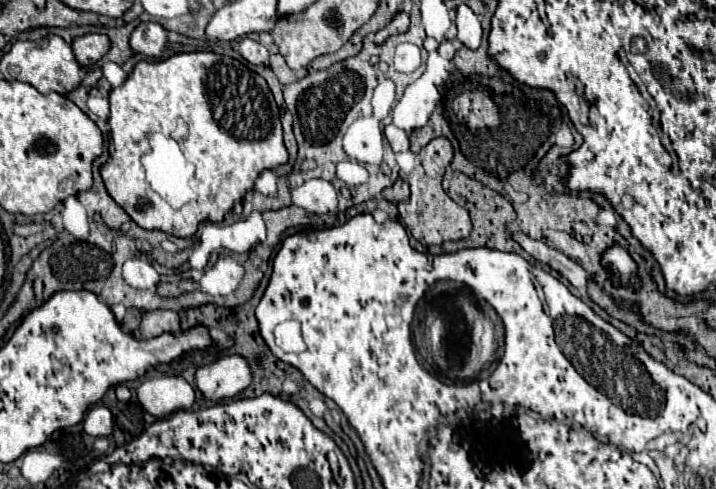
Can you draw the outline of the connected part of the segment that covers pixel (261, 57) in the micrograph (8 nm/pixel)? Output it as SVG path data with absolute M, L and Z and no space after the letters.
M242 38L238 52L240 52L250 64L266 64L266 62L268 62L268 50L266 50L260 42L254 42L252 38Z

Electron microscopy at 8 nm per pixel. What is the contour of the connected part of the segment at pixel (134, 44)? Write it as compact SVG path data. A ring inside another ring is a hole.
M140 22L130 36L130 48L150 58L158 58L164 46L166 46L166 30L156 22Z

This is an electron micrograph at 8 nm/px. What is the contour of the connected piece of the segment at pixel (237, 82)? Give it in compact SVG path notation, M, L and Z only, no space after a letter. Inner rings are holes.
M184 52L184 54L174 54L166 60L142 60L134 66L126 82L118 88L112 88L110 92L110 136L114 144L114 152L108 162L100 166L102 180L106 184L108 194L114 198L118 206L124 208L124 212L140 226L146 230L162 230L166 234L178 236L178 238L192 238L200 226L200 222L210 220L210 222L222 222L224 214L232 210L234 202L242 200L244 194L254 186L254 180L264 168L276 168L280 164L288 162L288 152L282 142L282 126L280 126L280 116L278 116L278 106L274 102L274 96L266 84L266 80L250 70L244 62L228 56L220 56L214 52Z

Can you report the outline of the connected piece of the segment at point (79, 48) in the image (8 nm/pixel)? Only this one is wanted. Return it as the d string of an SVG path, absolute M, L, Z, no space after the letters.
M86 34L72 42L72 52L80 66L96 64L108 52L110 40L104 34Z

